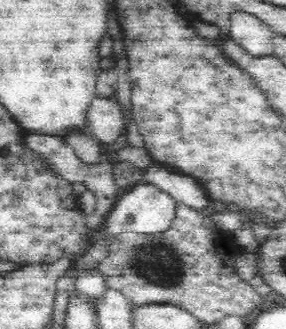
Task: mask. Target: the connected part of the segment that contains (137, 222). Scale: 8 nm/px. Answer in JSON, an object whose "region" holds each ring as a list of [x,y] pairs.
{"region":[[[135,183],[134,185],[120,191],[116,201],[113,201],[113,207],[104,215],[104,223],[95,233],[91,247],[85,255],[75,259],[68,267],[61,271],[61,276],[73,277],[77,279],[80,275],[85,275],[92,271],[94,267],[107,257],[113,238],[119,233],[135,232],[143,235],[155,235],[163,233],[169,229],[171,219],[173,219],[173,198],[163,192],[159,186],[151,183]]]}

